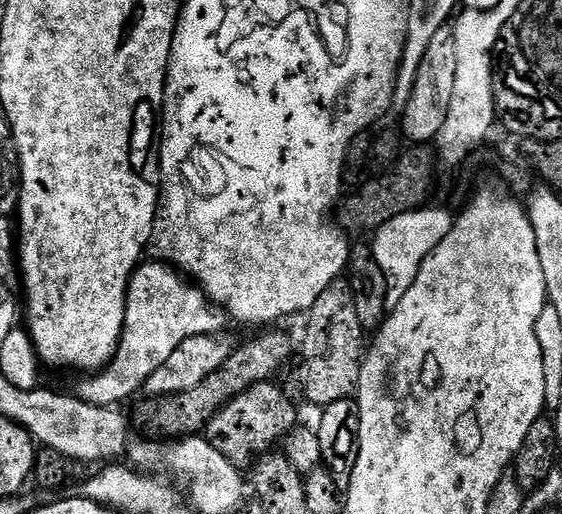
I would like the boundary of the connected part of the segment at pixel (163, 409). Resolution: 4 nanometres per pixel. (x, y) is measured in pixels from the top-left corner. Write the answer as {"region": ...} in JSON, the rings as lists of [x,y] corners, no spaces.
{"region":[[[270,332],[262,334],[259,338],[252,339],[244,346],[239,345],[233,356],[226,360],[220,369],[212,372],[212,376],[208,376],[208,380],[196,384],[196,388],[188,388],[179,394],[167,394],[165,398],[150,398],[145,400],[146,402],[140,403],[135,408],[134,414],[132,413],[133,421],[137,425],[139,422],[140,425],[146,426],[147,432],[150,433],[147,435],[154,440],[177,440],[201,435],[207,424],[212,420],[212,416],[216,416],[216,412],[220,412],[220,408],[227,406],[233,398],[248,392],[256,384],[264,384],[275,379],[276,372],[287,362],[291,354],[292,342],[284,333]]]}

